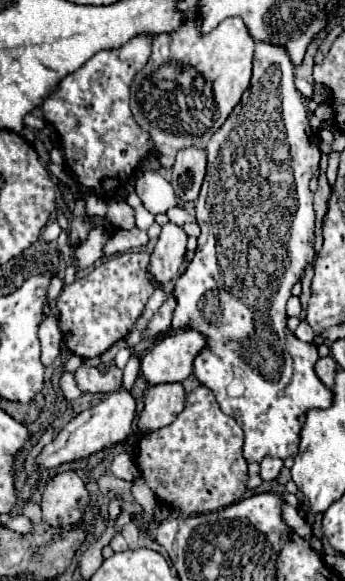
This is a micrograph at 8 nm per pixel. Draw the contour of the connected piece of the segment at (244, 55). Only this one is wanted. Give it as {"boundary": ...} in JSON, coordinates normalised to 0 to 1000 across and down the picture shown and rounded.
{"boundary":[[[655,31],[609,59],[580,59],[574,38],[539,34],[504,59],[470,59],[446,65],[441,93],[423,114],[388,131],[377,148],[377,189],[400,217],[435,231],[435,241],[446,244],[446,265],[470,289],[499,289],[504,269],[528,255],[597,255],[614,231],[655,210],[678,182],[696,176],[701,158],[725,148],[730,93],[736,69],[696,31]]]}

